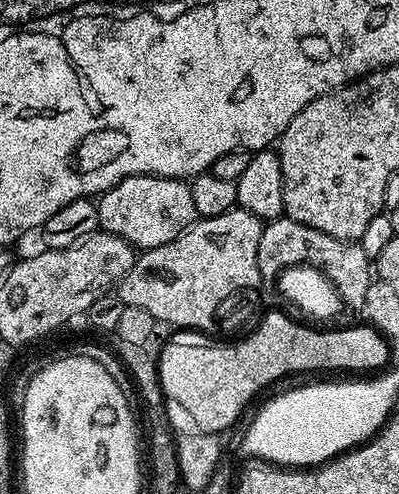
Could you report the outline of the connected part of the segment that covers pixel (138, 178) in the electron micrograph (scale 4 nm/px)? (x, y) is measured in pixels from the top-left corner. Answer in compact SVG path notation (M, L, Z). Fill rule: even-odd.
M133 175L124 181L120 181L110 191L103 191L97 200L100 213L99 228L107 235L115 235L129 243L135 249L151 251L160 245L168 245L176 237L190 230L191 223L196 216L192 205L192 193L190 183L185 179L176 179L164 175Z

